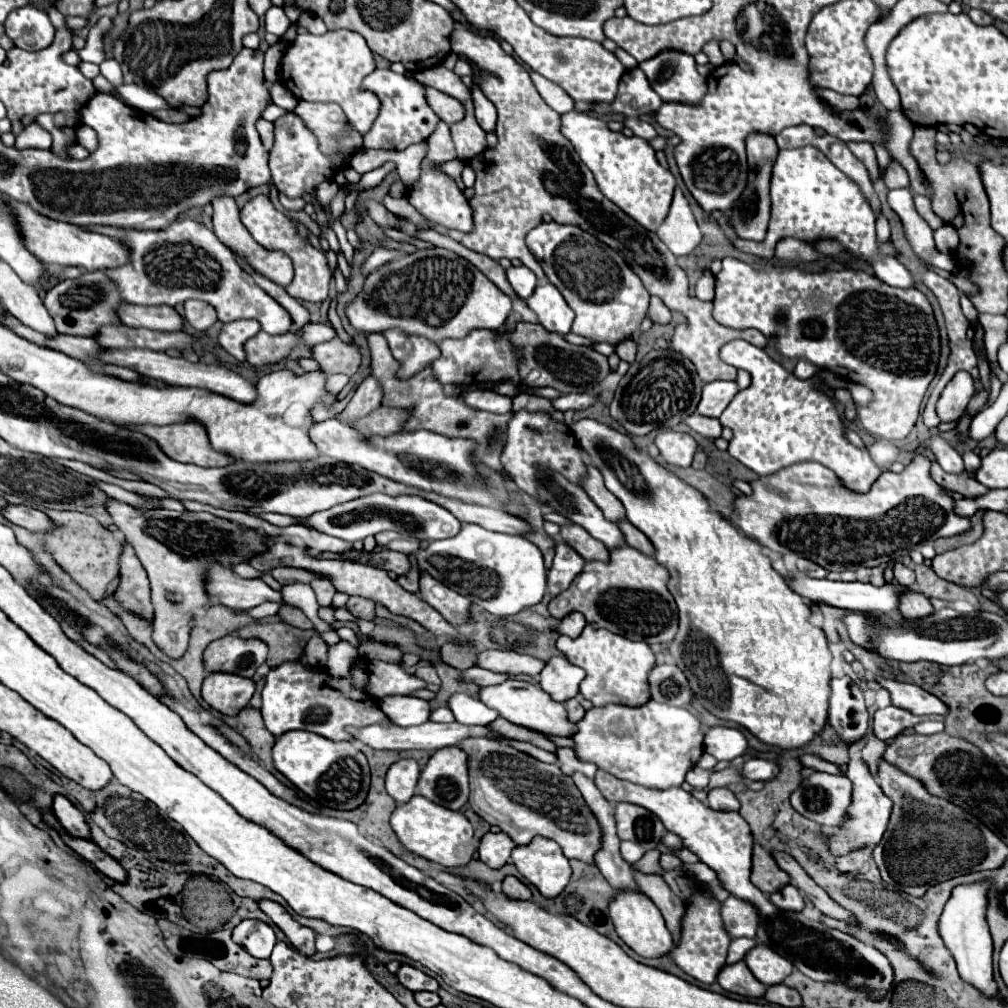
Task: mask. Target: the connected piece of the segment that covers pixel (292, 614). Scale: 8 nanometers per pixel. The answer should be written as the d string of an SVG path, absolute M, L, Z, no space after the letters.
M282 605L276 615L278 615L282 621L286 621L286 623L290 623L290 625L294 625L294 627L300 627L300 629L314 629L312 623L308 621L308 617L306 617L300 609L296 609L296 607Z

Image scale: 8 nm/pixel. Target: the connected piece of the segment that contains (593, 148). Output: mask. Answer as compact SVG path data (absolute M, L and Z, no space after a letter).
M580 111L562 115L562 133L572 141L580 159L594 173L600 191L644 229L656 231L666 219L676 183L672 173L656 161L656 151L652 145L646 139L626 137L624 133L610 131L606 121Z

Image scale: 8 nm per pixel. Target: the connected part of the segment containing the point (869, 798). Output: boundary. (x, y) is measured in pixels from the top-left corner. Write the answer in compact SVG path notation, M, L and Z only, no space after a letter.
M850 759L848 761L848 771L846 771L846 777L850 777L854 789L852 789L852 805L848 809L848 821L842 825L840 833L836 833L832 839L830 839L830 851L834 855L842 855L842 853L848 853L852 849L858 849L858 847L874 847L886 827L888 827L888 819L890 819L890 809L892 809L892 801L882 793L880 785L874 781L870 769L868 769L868 763L862 761L862 759Z

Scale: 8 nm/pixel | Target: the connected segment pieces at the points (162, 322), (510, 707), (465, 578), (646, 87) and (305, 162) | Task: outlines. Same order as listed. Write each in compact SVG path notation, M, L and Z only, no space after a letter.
M122 303L118 309L118 317L128 327L146 327L152 331L166 331L166 333L184 329L184 319L170 305L142 307L142 305Z
M506 679L500 685L488 685L488 687L480 687L478 689L478 699L488 705L490 709L498 711L504 719L508 719L514 725L526 727L526 729L534 729L540 733L548 733L548 735L562 735L562 737L570 737L576 729L574 723L570 723L566 719L566 709L562 703L552 701L552 697L548 693L544 693L538 685L532 685L528 681L520 681L520 679Z
M474 523L462 525L456 537L432 541L426 549L418 549L416 557L420 569L496 617L516 615L520 609L536 605L546 591L544 557L532 541L488 531Z
M640 67L626 71L620 79L618 95L612 103L592 103L592 111L598 115L622 113L628 117L638 117L642 113L656 113L662 105L658 93L650 89L650 83Z
M296 113L282 115L276 123L276 141L270 151L270 171L272 171L272 183L280 193L284 193L290 199L302 197L302 193L312 193L318 189L320 183L332 181L334 173L340 171L340 165L334 157L326 157L318 149L318 137L310 129L306 129L304 121Z

